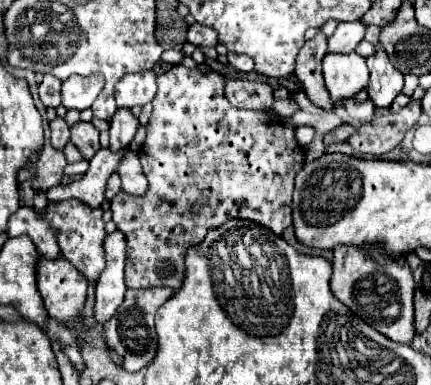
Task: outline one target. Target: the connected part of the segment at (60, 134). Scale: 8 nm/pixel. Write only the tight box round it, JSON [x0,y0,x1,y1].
[50,118,70,150]

